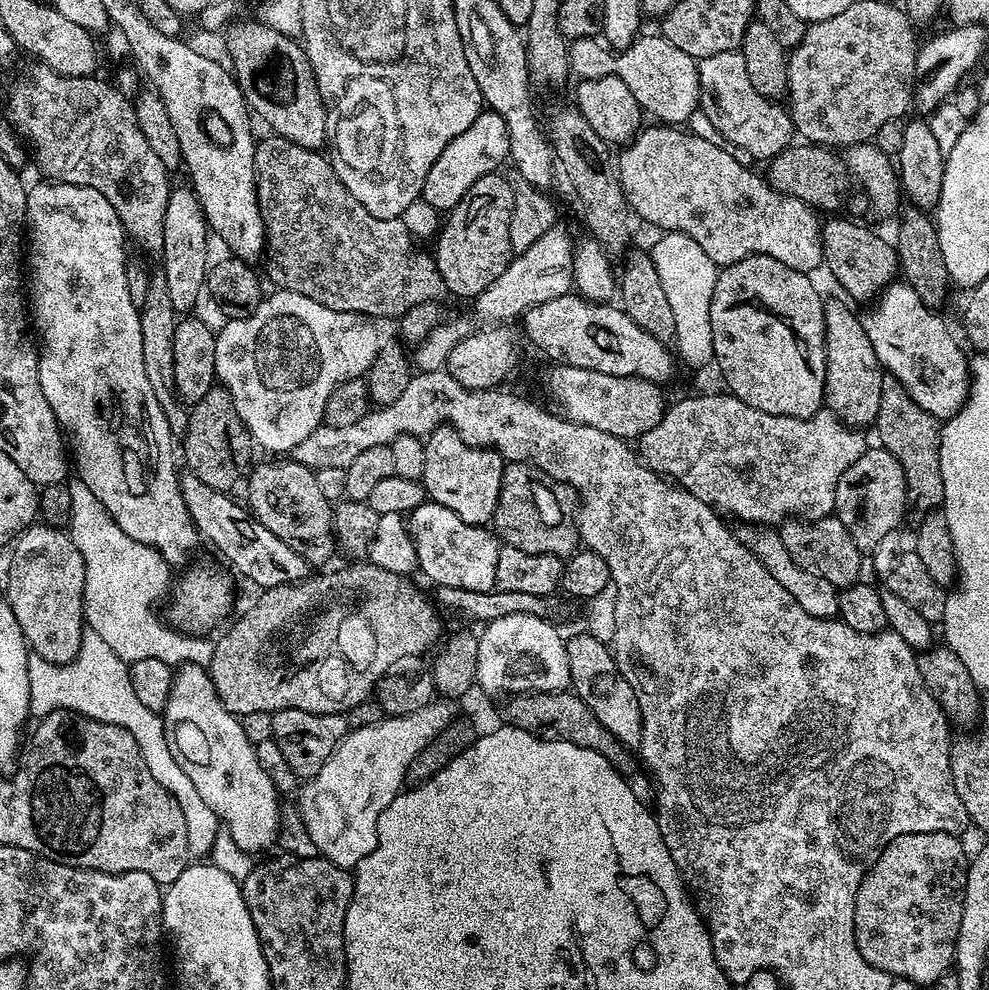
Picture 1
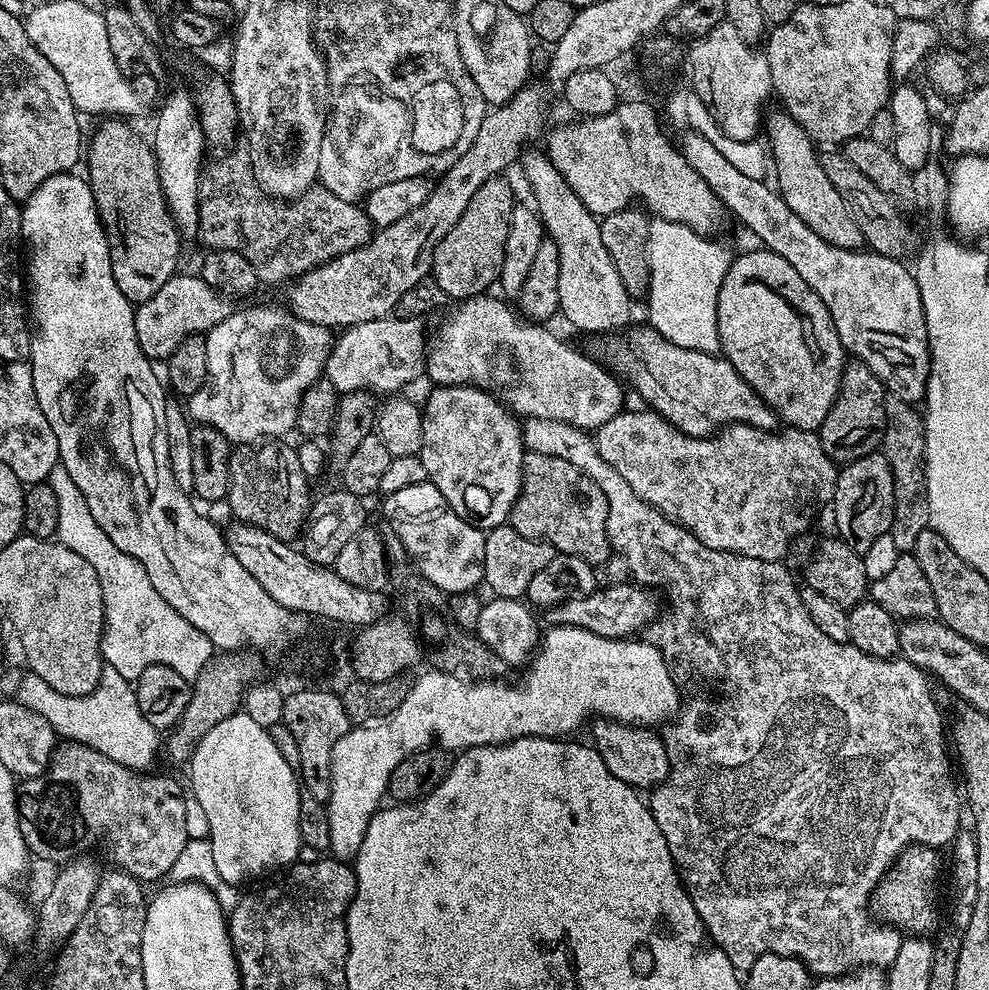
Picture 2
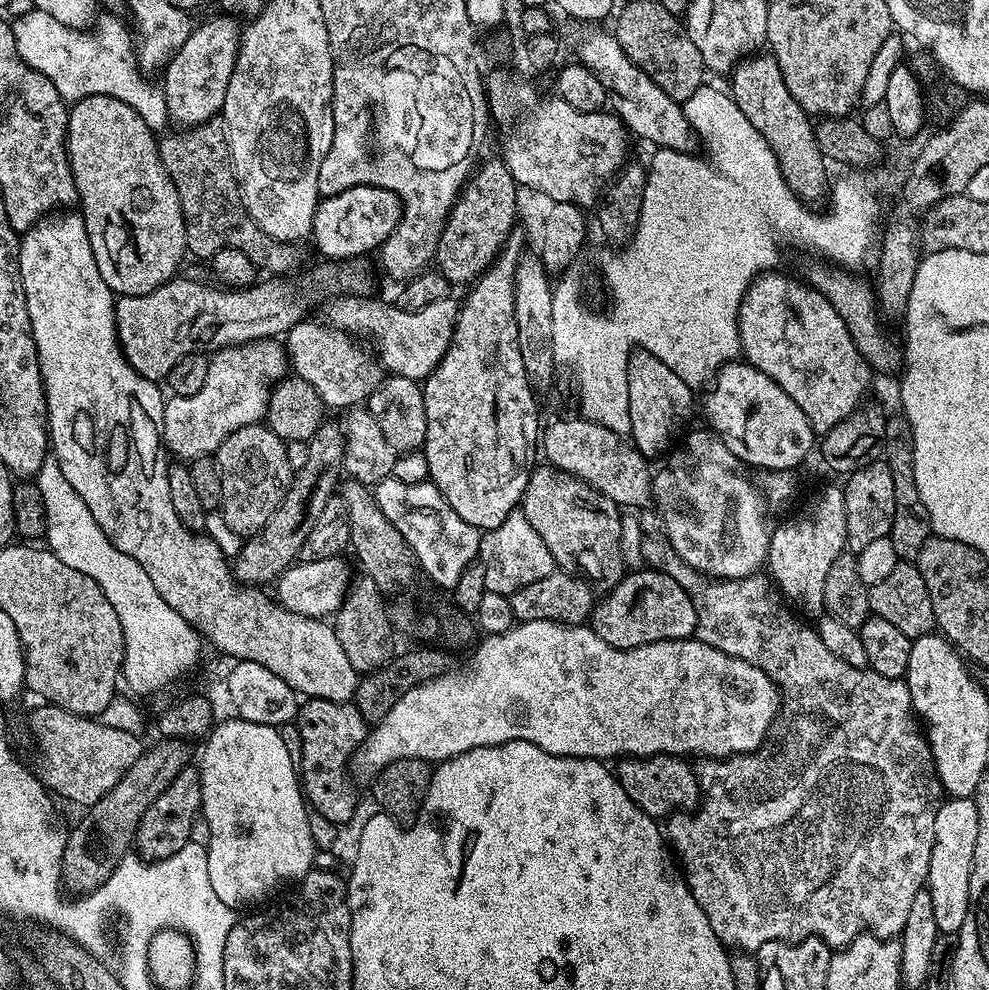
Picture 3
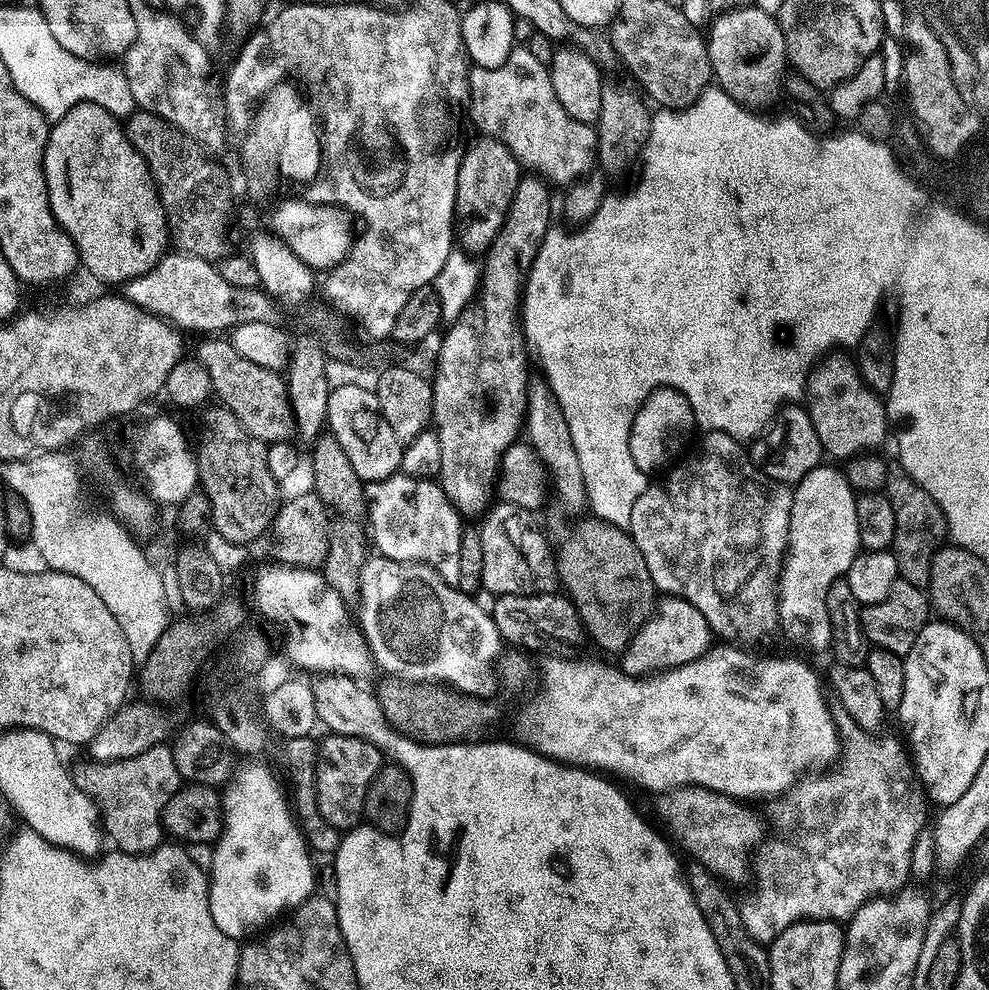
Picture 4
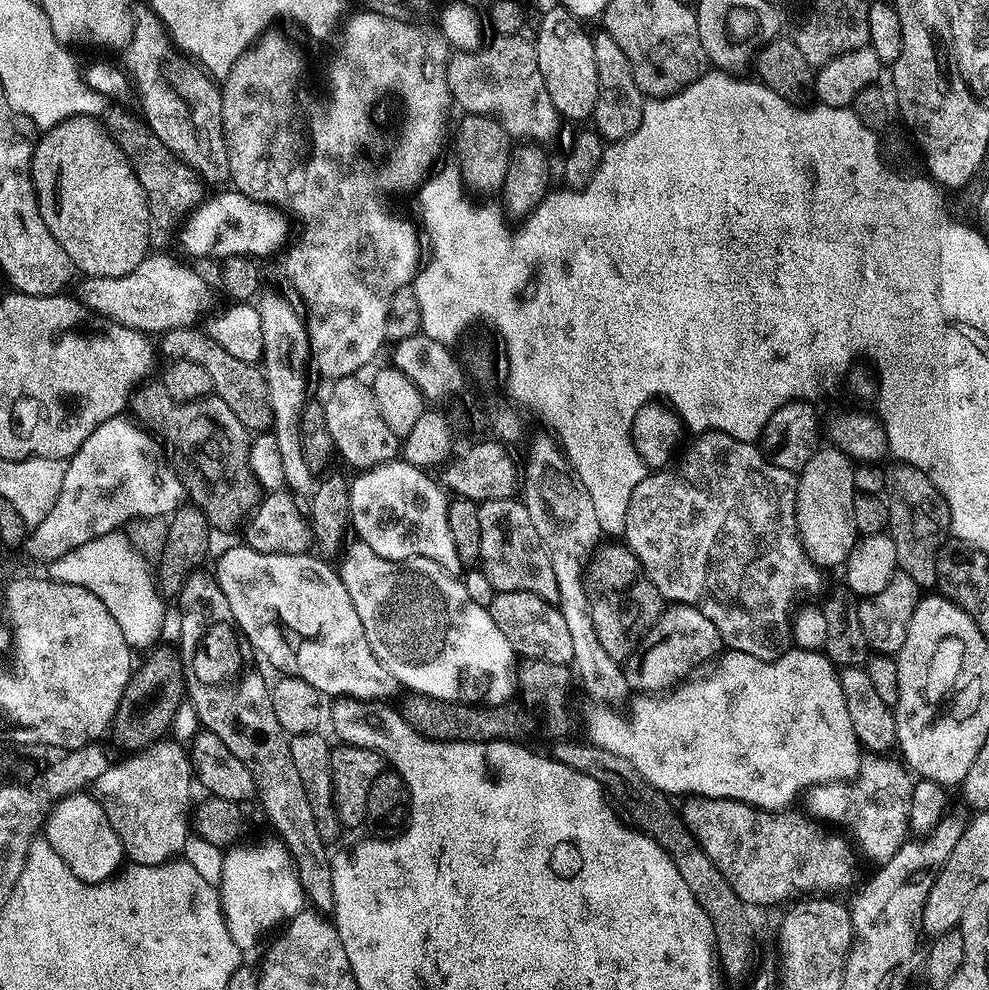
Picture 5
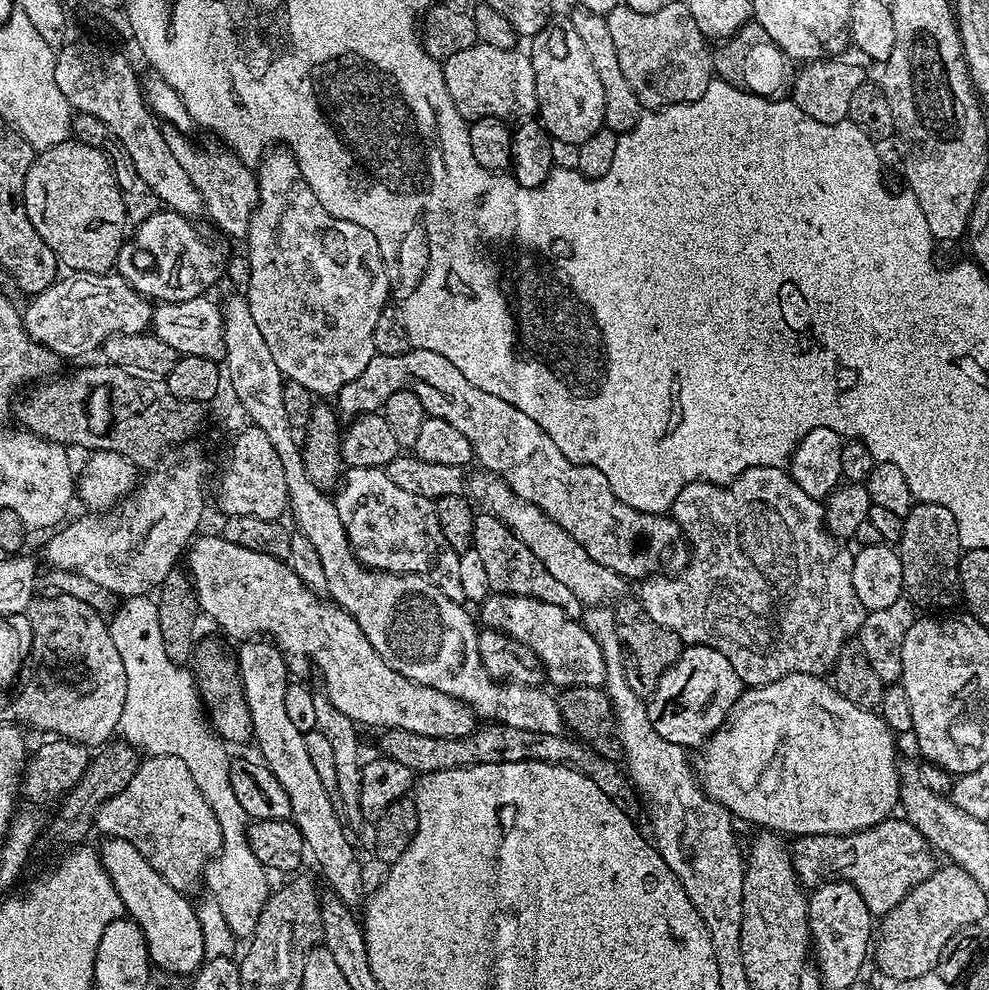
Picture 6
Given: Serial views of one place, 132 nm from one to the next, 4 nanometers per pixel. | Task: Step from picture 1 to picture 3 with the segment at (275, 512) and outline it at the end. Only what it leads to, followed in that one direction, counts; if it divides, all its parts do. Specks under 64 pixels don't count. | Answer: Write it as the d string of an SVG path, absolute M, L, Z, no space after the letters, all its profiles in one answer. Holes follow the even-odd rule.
M267 423L251 424L242 426L242 430L234 430L230 434L230 438L223 440L216 447L214 459L222 482L219 515L224 515L225 526L230 531L237 532L240 538L253 536L262 526L266 526L266 522L274 514L274 510L278 510L282 498L292 487L294 471L287 460L287 443L280 440L278 434L274 434L268 429Z

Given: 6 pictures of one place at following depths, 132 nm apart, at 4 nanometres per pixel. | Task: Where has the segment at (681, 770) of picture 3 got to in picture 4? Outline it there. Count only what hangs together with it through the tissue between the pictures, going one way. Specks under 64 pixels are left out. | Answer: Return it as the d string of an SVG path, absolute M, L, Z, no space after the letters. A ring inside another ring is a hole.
M694 784L670 788L659 793L655 800L661 822L680 839L686 851L696 855L693 856L695 863L703 864L709 872L725 881L743 876L744 866L750 862L748 848L755 849L760 840L760 816L744 805L747 803L709 788L697 788Z

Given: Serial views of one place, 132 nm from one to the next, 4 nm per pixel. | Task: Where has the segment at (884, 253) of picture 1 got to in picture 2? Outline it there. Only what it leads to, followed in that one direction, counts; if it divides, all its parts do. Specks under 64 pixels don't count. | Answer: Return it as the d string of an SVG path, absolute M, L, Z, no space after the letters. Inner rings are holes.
M785 110L769 111L762 128L766 136L768 132L766 148L774 172L776 168L774 187L786 206L790 206L790 210L794 210L794 214L798 214L798 218L802 218L802 222L806 222L806 226L810 226L810 230L830 246L859 249L865 243L862 230L846 202L842 202L842 194L834 190L834 182L826 178L824 161L819 155L816 157L817 145L808 137L806 130L802 130L802 126L798 126L794 117Z

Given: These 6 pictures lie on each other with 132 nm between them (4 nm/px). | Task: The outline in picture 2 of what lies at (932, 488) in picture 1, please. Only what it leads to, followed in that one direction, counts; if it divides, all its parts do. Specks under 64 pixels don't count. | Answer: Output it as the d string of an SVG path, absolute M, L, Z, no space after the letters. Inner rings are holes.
M891 394L884 397L882 451L894 474L894 514L890 535L901 554L911 554L918 534L930 524L928 487L924 484L924 417L913 405Z

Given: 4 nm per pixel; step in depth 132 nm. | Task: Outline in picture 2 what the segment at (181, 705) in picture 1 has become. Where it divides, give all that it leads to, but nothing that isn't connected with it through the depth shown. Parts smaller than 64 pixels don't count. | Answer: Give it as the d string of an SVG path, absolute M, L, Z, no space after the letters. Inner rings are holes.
M243 710L226 718L222 724L214 726L201 740L196 741L196 749L190 761L192 784L190 791L198 798L208 823L208 840L212 845L214 864L221 881L226 885L240 884L252 880L263 872L275 868L287 869L297 863L296 856L302 849L300 839L300 810L302 807L302 785L298 779L293 761L284 757L282 749L276 745L273 733L258 726Z

